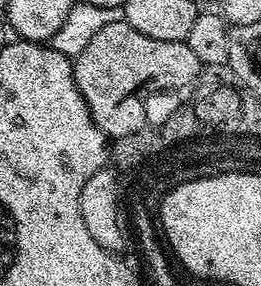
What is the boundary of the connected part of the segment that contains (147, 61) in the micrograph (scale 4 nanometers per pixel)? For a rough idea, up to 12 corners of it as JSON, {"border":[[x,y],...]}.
{"border":[[125,20],[100,29],[73,64],[94,124],[122,137],[145,124],[146,86],[186,87],[202,64],[186,41]]}

